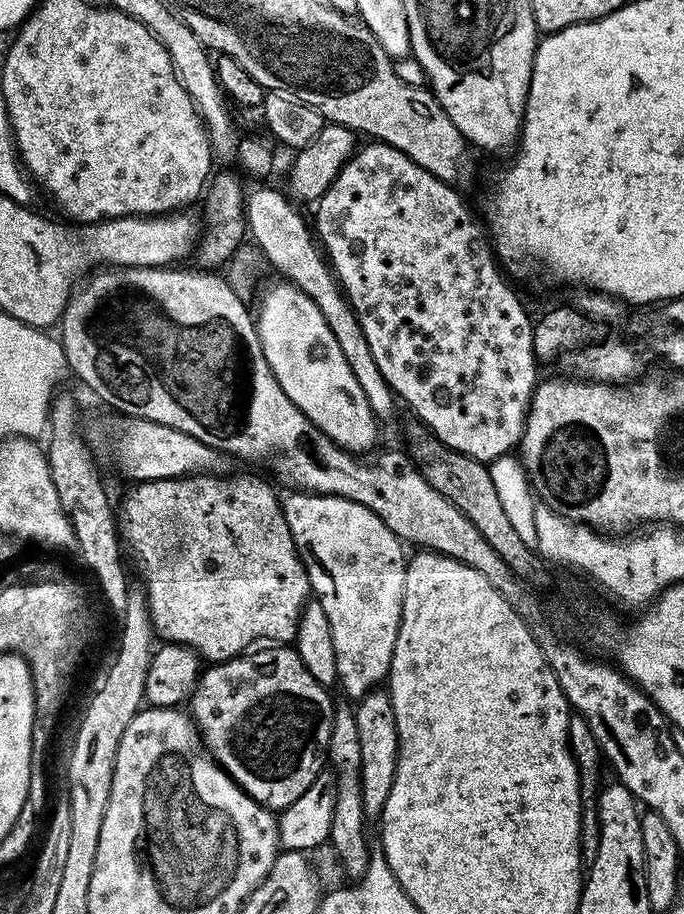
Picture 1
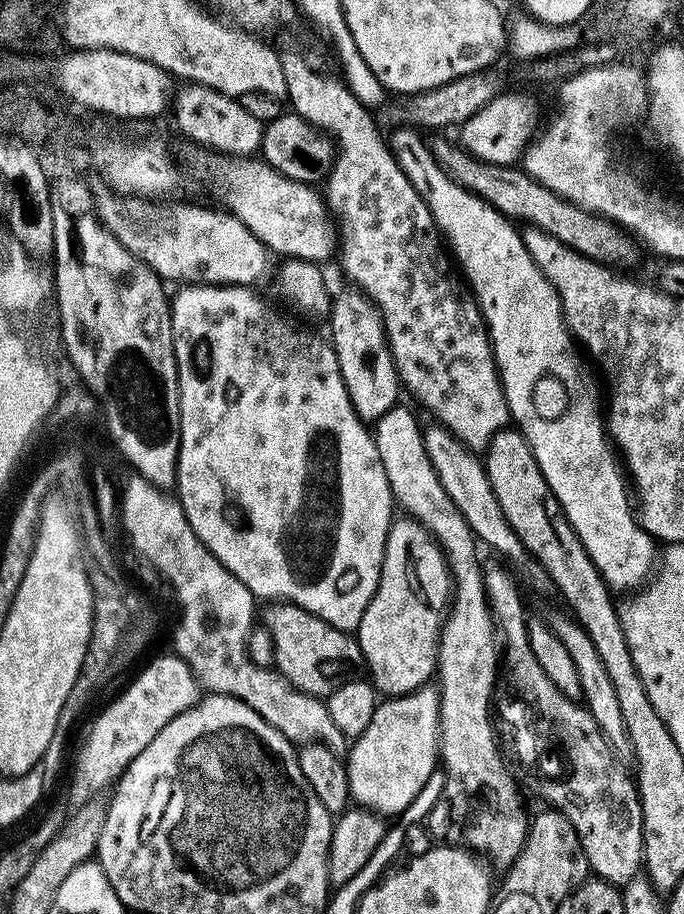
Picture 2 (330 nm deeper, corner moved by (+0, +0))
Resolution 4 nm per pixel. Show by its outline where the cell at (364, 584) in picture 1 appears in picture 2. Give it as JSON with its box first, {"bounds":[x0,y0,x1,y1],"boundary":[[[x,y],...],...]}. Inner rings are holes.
{"bounds":[170,284,394,634],"boundary":[[[190,284],[179,289],[181,292],[177,296],[173,295],[170,300],[172,310],[172,337],[174,338],[174,358],[176,359],[176,369],[178,370],[178,386],[180,387],[180,449],[176,459],[176,483],[174,485],[175,499],[180,501],[182,510],[198,538],[214,554],[214,558],[234,574],[242,583],[252,591],[253,597],[261,598],[265,596],[268,602],[291,602],[300,608],[305,608],[310,614],[322,618],[332,628],[337,628],[349,634],[355,633],[356,628],[362,622],[362,614],[366,614],[366,606],[370,598],[374,598],[374,590],[380,581],[380,571],[382,570],[382,558],[384,557],[384,543],[388,537],[388,531],[392,528],[394,519],[394,501],[390,482],[386,478],[386,470],[382,470],[382,458],[378,458],[378,446],[370,431],[369,425],[358,418],[358,414],[352,405],[349,385],[345,384],[342,374],[338,370],[338,358],[336,351],[332,348],[327,339],[315,336],[312,332],[307,332],[304,328],[295,328],[288,320],[283,320],[266,301],[260,296],[255,296],[252,288],[240,288],[236,284]]]}

